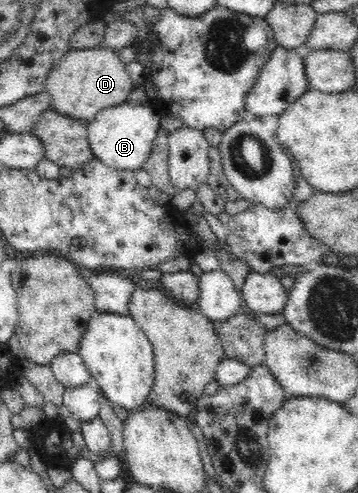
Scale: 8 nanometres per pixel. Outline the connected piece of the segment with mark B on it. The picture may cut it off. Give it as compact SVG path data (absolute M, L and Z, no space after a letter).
M136 96L119 106L101 110L88 123L87 139L93 157L114 169L140 170L150 156L161 118L142 97Z

